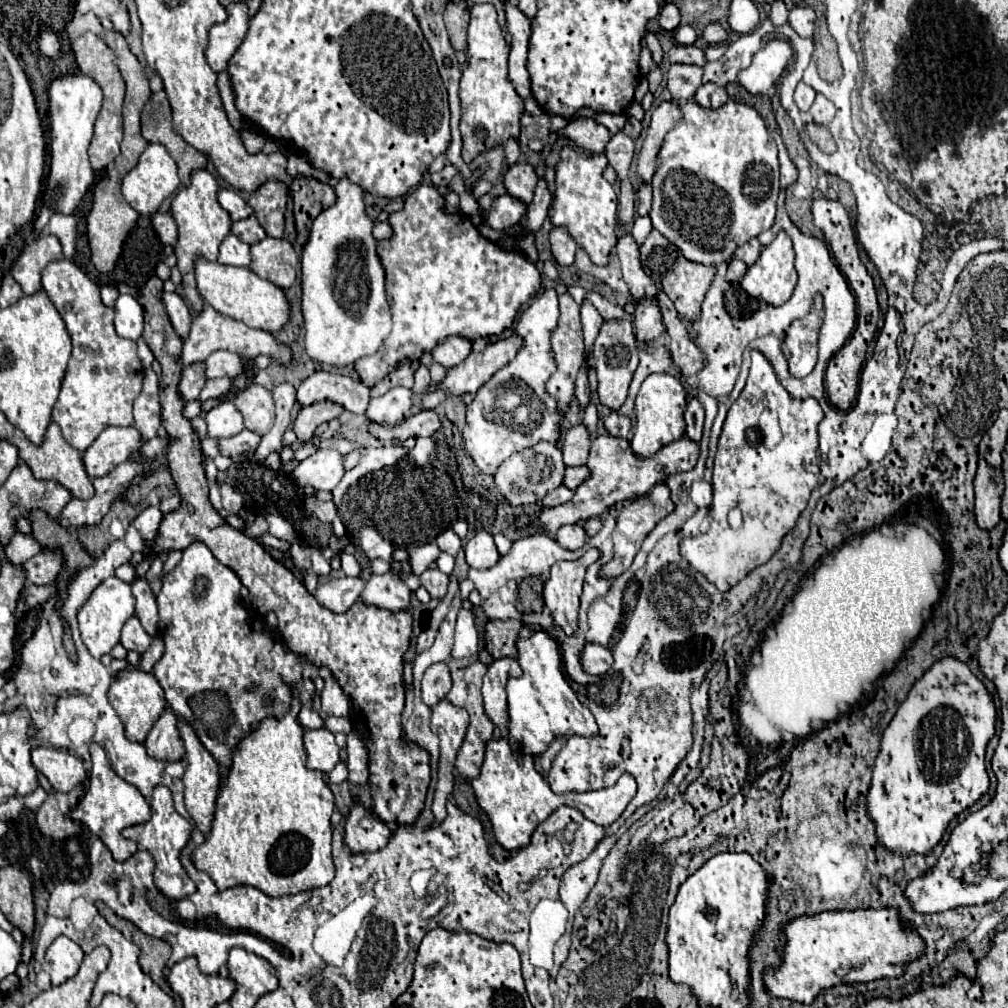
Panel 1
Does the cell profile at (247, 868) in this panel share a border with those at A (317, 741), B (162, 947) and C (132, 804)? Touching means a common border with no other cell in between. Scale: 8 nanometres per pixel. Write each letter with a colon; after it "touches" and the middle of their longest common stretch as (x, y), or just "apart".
A: touches (306, 757)
B: apart
C: apart

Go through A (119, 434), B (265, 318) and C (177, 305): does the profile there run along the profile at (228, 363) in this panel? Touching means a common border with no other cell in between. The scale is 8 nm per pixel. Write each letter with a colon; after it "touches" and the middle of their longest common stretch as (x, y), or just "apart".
A: apart
B: apart
C: apart

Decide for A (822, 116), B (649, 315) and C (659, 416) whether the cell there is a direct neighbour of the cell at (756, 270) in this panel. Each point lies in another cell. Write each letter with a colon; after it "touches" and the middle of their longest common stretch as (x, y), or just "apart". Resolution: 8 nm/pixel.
A: apart
B: apart
C: apart

